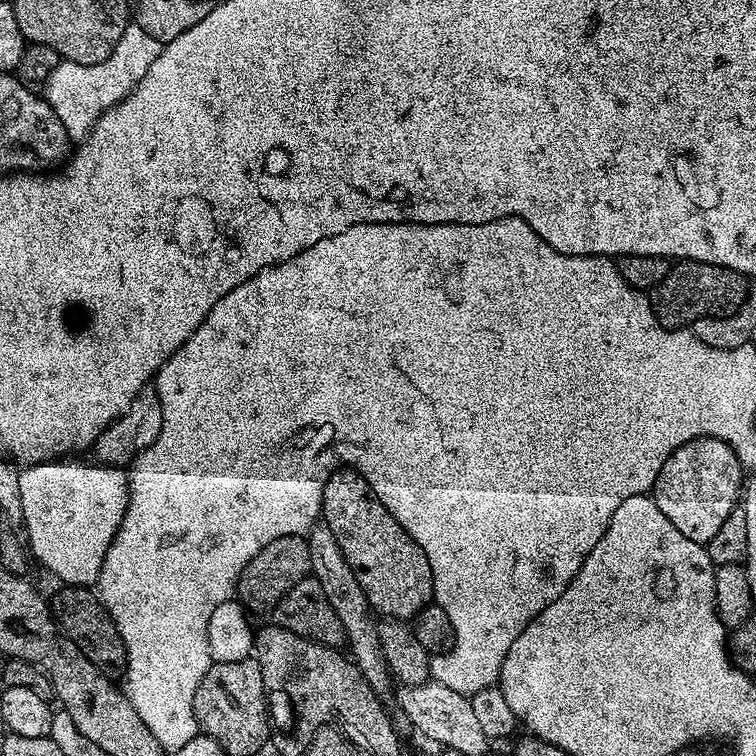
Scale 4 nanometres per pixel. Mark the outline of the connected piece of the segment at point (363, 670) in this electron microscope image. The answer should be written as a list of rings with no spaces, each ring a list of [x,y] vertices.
[[[317,523],[312,531],[307,533],[306,539],[310,546],[311,575],[315,576],[318,582],[322,582],[326,599],[330,602],[330,606],[334,606],[334,614],[338,614],[338,619],[342,621],[346,648],[352,663],[375,692],[384,694],[388,684],[390,685],[390,677],[386,658],[382,658],[382,642],[378,642],[376,629],[378,620],[372,607],[368,605],[362,586],[358,586],[358,578],[354,578],[354,570],[350,570],[342,550],[338,550],[338,542],[327,524]]]

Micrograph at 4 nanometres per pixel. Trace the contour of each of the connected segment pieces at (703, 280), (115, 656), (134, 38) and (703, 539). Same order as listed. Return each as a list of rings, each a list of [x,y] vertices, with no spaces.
[[[681,260],[673,263],[666,278],[652,287],[650,299],[652,309],[664,327],[684,330],[709,314],[726,316],[739,312],[748,300],[749,291],[749,281],[734,270],[697,260]]]
[[[60,586],[57,592],[50,596],[52,617],[60,626],[61,632],[94,662],[105,676],[119,677],[126,668],[126,653],[124,651],[124,639],[120,636],[120,630],[112,621],[112,615],[104,608],[99,595],[88,586]]]
[[[129,22],[122,38],[118,38],[118,46],[114,46],[110,58],[97,64],[61,60],[58,66],[54,66],[54,74],[50,74],[50,78],[42,85],[42,95],[54,114],[58,114],[62,126],[66,126],[69,141],[88,139],[88,133],[100,121],[102,113],[118,101],[126,99],[136,89],[136,83],[143,78],[146,70],[150,70],[161,47],[160,41],[150,38],[150,34],[142,30],[142,26]]]
[[[700,436],[678,446],[678,450],[666,458],[666,466],[658,470],[650,495],[658,510],[662,510],[690,542],[707,546],[722,522],[726,522],[738,506],[745,480],[745,469],[729,444],[718,438]]]

